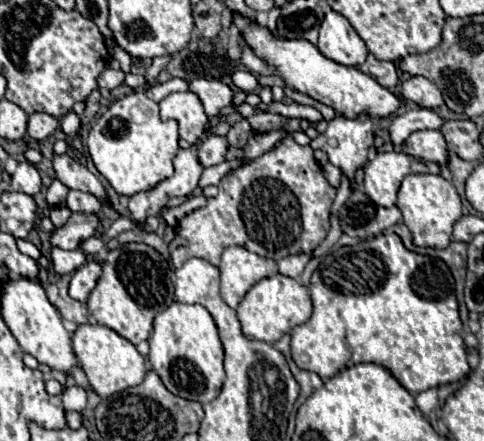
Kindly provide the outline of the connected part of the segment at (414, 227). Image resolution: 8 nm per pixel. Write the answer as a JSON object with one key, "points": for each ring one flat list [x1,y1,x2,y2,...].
{"points":[[408,174,398,190,396,206,402,210,416,246,446,248,452,240,452,226,462,216,462,202,454,184,440,174]]}

